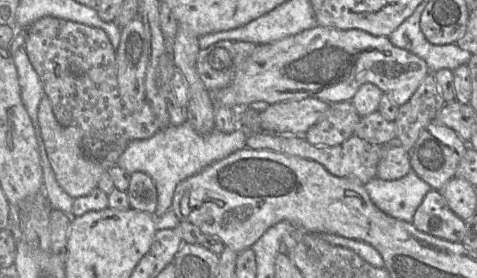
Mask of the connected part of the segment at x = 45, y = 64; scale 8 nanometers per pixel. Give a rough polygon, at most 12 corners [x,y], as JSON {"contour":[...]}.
{"contour":[[51,16],[24,48],[57,122],[113,167],[161,130],[124,106],[101,28]]}

